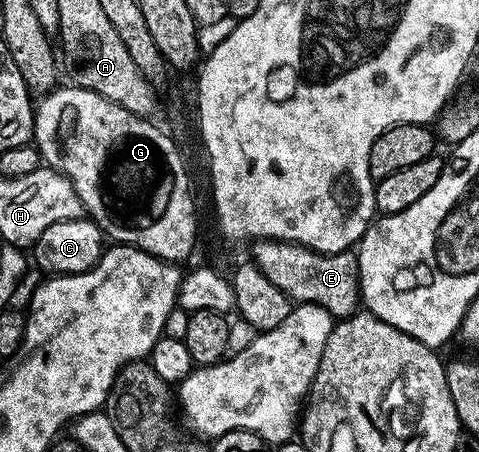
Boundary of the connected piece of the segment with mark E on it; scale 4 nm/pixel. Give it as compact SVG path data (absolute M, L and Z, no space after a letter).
M257 240L252 243L253 265L259 267L263 276L275 284L294 303L310 302L322 306L334 319L348 318L359 310L359 283L357 281L357 259L352 253L320 254L297 246L294 242Z

